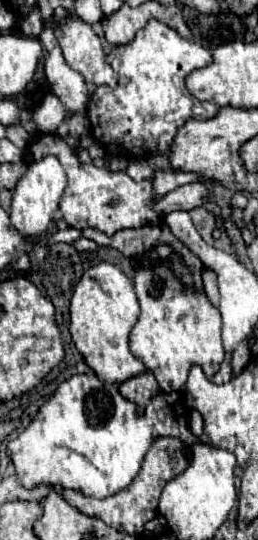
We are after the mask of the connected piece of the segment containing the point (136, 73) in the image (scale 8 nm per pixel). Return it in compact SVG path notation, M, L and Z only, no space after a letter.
M151 19L131 43L115 47L107 55L107 61L117 71L119 85L115 89L107 85L95 89L89 105L89 125L95 141L109 155L131 159L133 155L147 157L165 153L177 129L189 119L208 120L219 111L213 102L194 100L185 85L191 71L213 63L211 51L195 41L183 39L175 29L157 19Z

